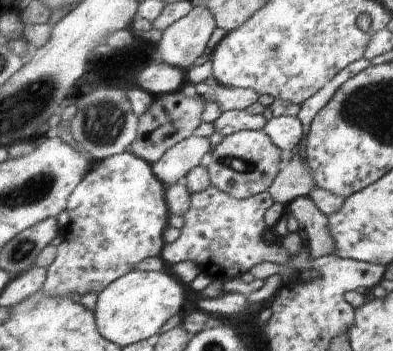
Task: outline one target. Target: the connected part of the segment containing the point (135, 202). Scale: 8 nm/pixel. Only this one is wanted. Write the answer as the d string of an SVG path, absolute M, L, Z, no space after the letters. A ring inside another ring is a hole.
M127 151L113 155L104 161L94 164L85 177L83 177L83 180L77 185L77 188L73 189L73 192L69 195L65 211L67 215L69 215L69 222L64 230L61 231L63 242L56 247L55 260L47 267L47 280L42 288L46 294L71 298L73 293L78 293L80 296L88 292L99 293L119 277L135 270L135 265L137 265L137 263L149 257L158 257L165 244L163 242L163 235L165 227L168 225L168 217L170 215L165 202L164 189L165 187L153 176L151 167L145 161L134 157Z

